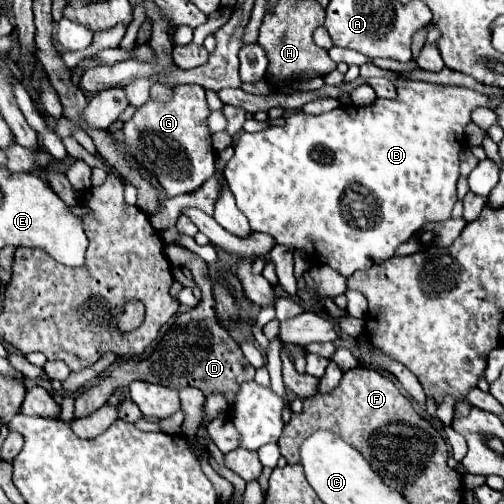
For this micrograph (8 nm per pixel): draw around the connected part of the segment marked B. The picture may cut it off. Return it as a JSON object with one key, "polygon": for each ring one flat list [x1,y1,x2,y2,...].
{"polygon":[[411,81,409,85,401,85,401,87,399,87,399,95,397,95,395,99,375,99,375,103,365,105,365,107,347,105,345,109,343,109,343,107,337,107,337,109,333,109,333,111,329,111,329,113,323,113,323,115,305,115,303,111,295,111,295,113,291,113,291,115,285,119,285,125,283,125,283,127,269,127,269,129,263,129,263,131,257,131,257,133,243,133,243,135,237,139,235,155,231,157,231,161,229,161,227,167,225,167,225,181,227,181,229,189,231,189,231,193,235,195,235,201,237,201,239,211,249,219,249,225,251,225,253,231,269,233,269,235,273,235,275,241,281,243,281,245,293,245,295,249,307,249,309,257,313,257,317,263,325,263,325,265,333,267,337,273,341,273,343,277,351,277,351,275,353,275,355,271,359,271,359,269,369,269,369,267,373,267,373,265,377,265,377,263,381,263,381,261,385,261,385,259,391,259,393,253,395,253,395,249,397,249,401,243,405,243,405,241,413,235,413,231,417,231,421,225,425,225,425,223,429,223,429,221,445,221,445,219,451,217,451,209,453,209,453,205,457,203,457,189,455,189,455,185,457,185,457,179,459,179,459,151,461,151,461,143,463,143,463,131,465,131,465,125,471,121,471,111,473,111,475,107,485,107,485,101,487,101,485,95,481,95,481,93,477,93,477,91,471,91,471,89,465,89,465,87,441,87,441,85]]}

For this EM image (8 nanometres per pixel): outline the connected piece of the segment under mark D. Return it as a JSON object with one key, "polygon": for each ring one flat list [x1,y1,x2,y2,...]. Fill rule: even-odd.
{"polygon":[[167,245,165,255,169,257,171,263,179,263,181,267,191,269,193,281,197,283,197,287,203,293,199,307,191,309,187,313,181,313,177,317,177,323,173,323,165,333,167,343,157,345,149,359,121,361,115,365,111,375,107,375,99,381,99,385,77,395,75,417,89,417,91,413,95,413,99,407,103,407,109,401,109,397,115,393,115,389,127,387,135,379,145,379,149,383,159,383,159,385,165,385,171,389,191,385,191,387,199,387,205,395,209,395,213,391,221,391,221,393,225,393,227,401,231,403,233,393,239,389,241,381,251,381,255,377,255,367,251,367,251,363,243,357,235,339,215,319,215,299,213,299,213,281,209,277,209,265,197,253,187,251,185,247,179,247,179,245]]}

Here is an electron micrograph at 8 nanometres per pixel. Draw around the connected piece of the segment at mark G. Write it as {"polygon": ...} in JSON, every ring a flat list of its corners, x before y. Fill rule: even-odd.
{"polygon":[[177,85,169,101,149,99,123,125,127,155,137,159,141,169,159,181,165,197,193,193,215,173,215,149,207,127,209,113,203,87]]}

